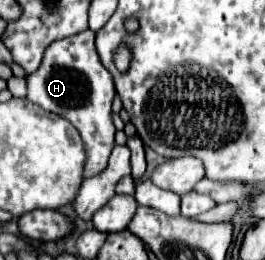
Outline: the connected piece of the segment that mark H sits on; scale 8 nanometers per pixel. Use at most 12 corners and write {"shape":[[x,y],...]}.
{"shape":[[94,32],[56,40],[26,98],[80,132],[84,178],[114,148]]}

